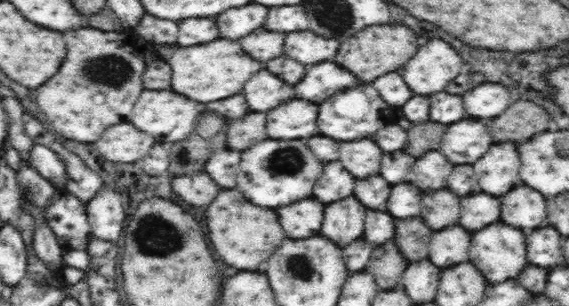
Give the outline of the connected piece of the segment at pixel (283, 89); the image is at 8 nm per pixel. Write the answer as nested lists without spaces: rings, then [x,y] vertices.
[[[261,70],[257,72],[243,88],[247,104],[255,112],[267,112],[277,108],[279,104],[295,98],[293,86],[279,80],[275,74]]]

